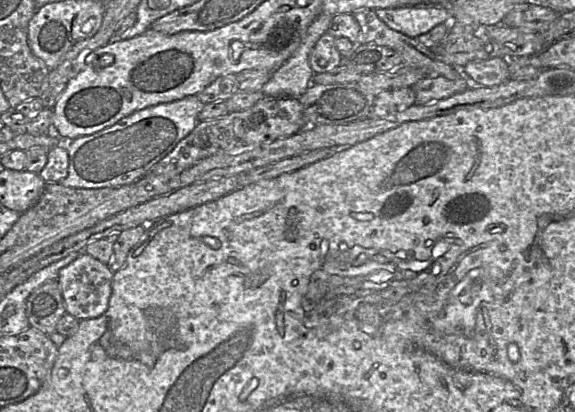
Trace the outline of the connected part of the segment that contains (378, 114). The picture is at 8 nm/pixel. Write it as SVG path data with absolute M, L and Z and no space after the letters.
M412 87L380 92L374 100L369 118L378 119L393 116L416 103Z

